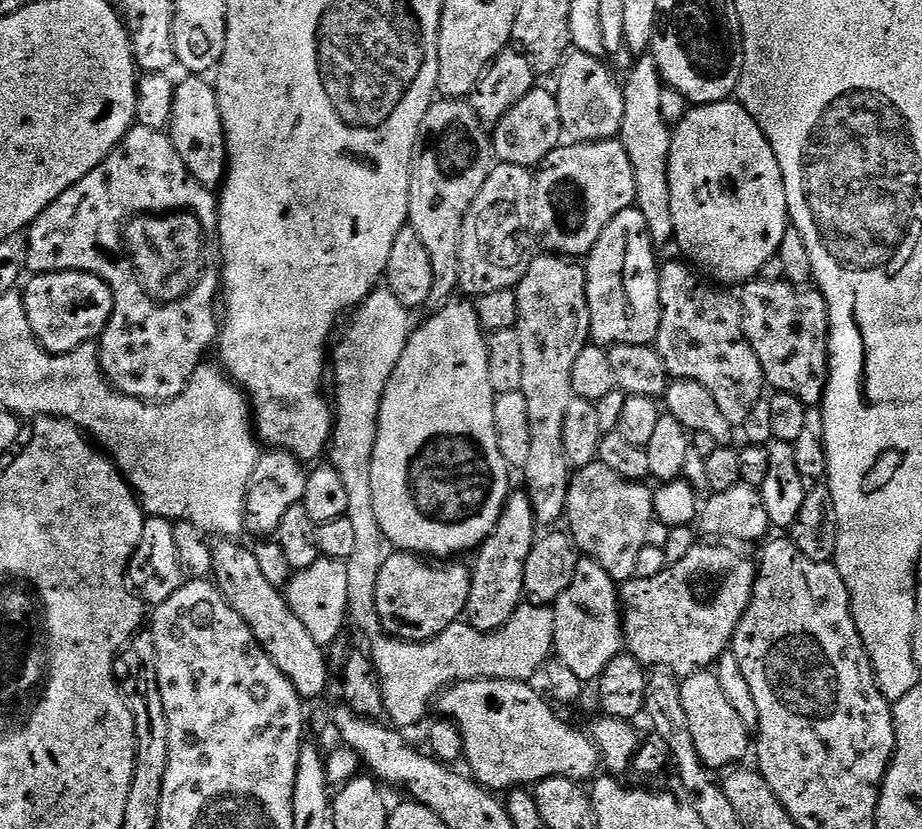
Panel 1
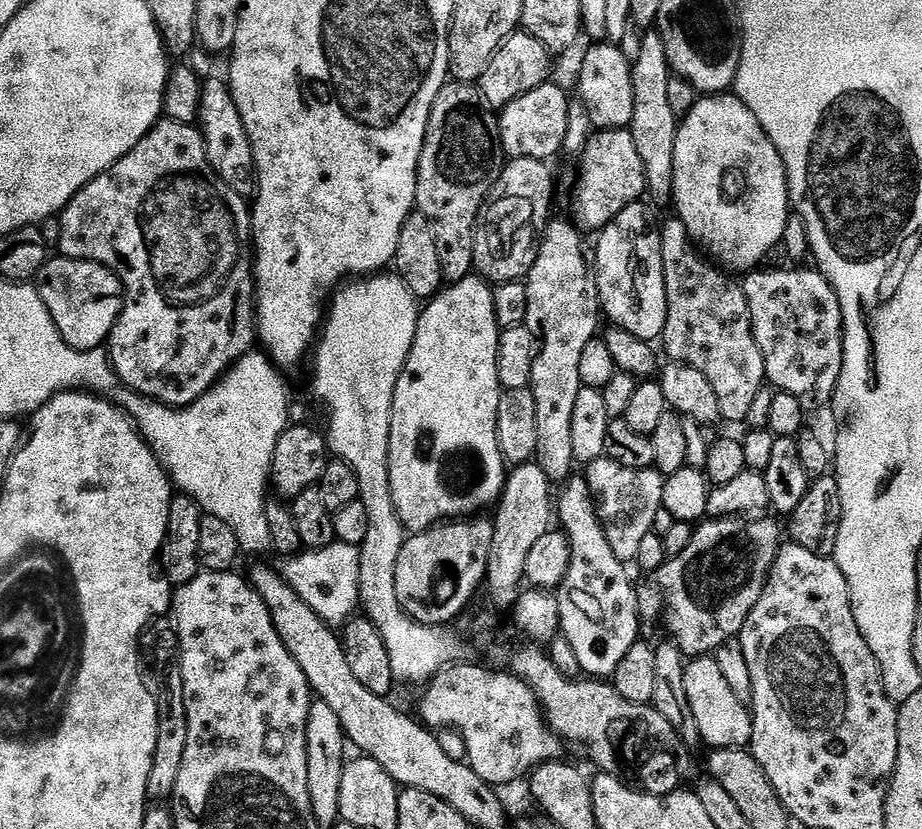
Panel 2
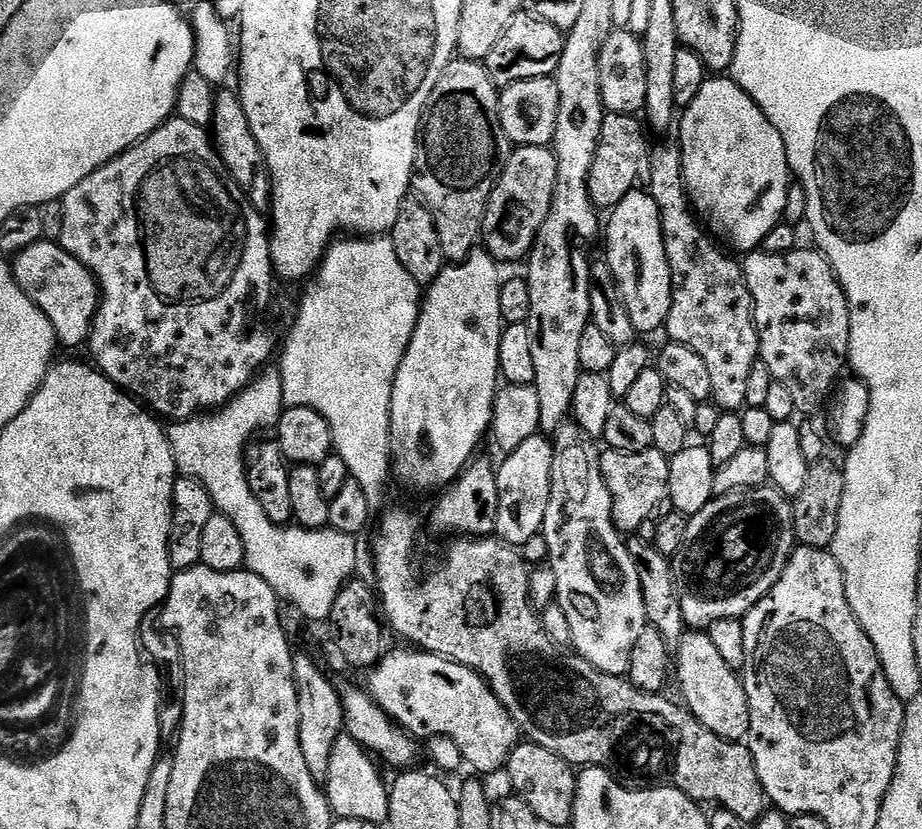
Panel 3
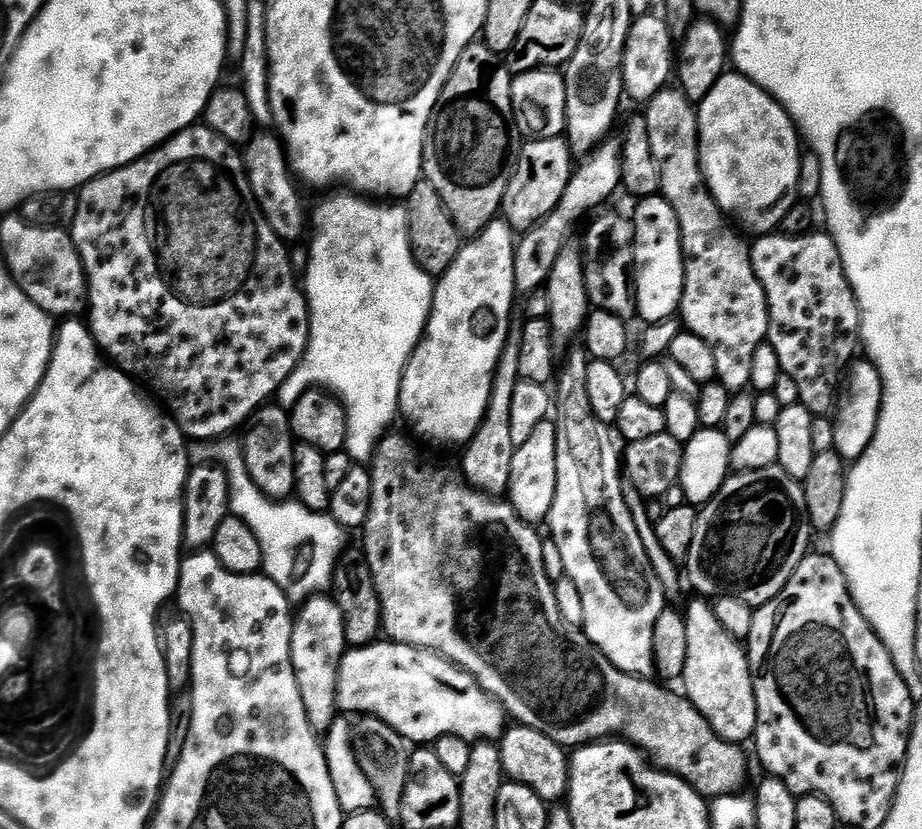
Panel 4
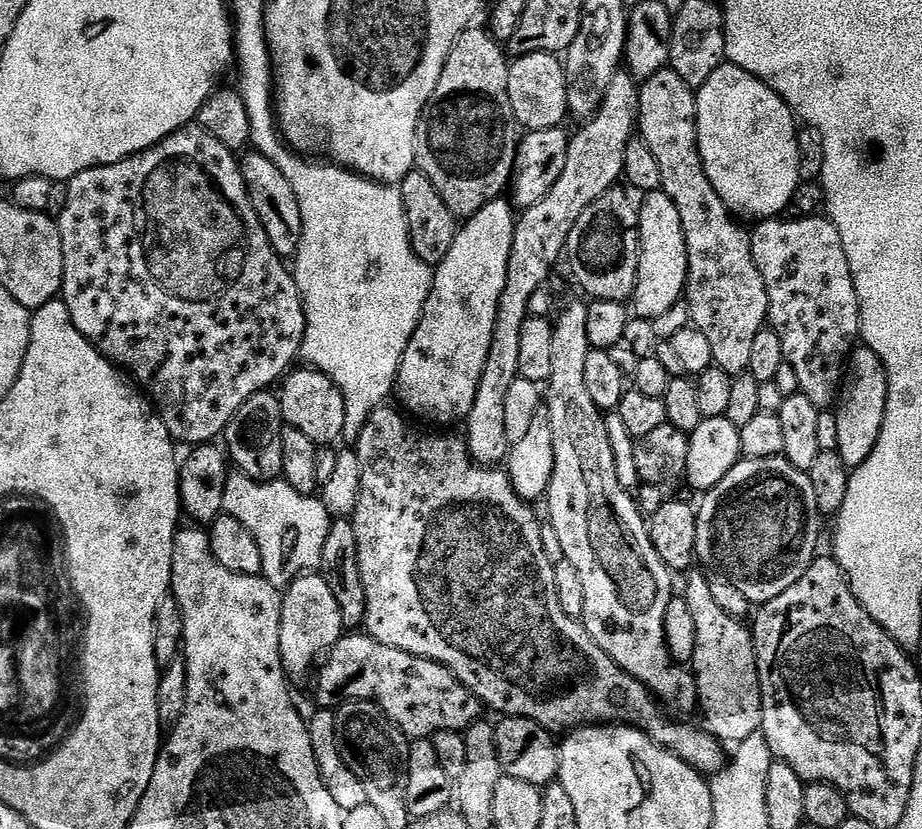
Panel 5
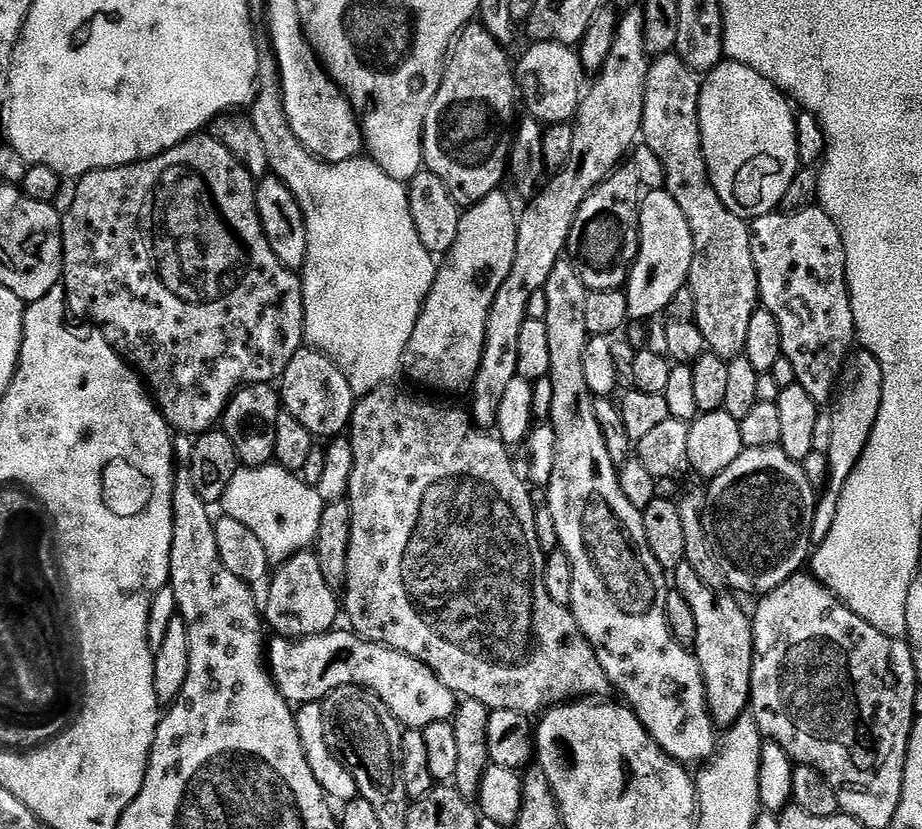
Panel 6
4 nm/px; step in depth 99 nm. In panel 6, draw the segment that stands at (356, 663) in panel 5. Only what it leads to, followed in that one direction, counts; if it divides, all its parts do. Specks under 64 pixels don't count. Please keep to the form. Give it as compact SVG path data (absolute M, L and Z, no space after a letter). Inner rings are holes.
M333 630L330 632L323 632L321 636L310 636L306 640L297 640L295 642L287 638L276 638L273 639L273 644L271 641L270 647L267 649L266 658L270 663L270 671L272 673L273 679L276 681L276 688L284 695L285 700L293 706L299 706L302 704L314 704L320 701L323 701L325 696L329 696L331 692L337 691L341 688L352 688L357 686L356 684L361 684L364 688L369 688L374 695L377 696L379 703L383 707L390 710L390 714L395 718L397 724L403 726L408 730L428 730L428 727L431 724L440 724L443 722L451 721L452 717L456 714L456 708L458 705L458 697L455 692L452 692L448 689L445 684L437 678L437 676L430 671L428 667L425 666L422 662L418 662L418 658L414 658L410 654L405 652L399 652L393 648L387 648L385 644L376 644L373 640L364 640L361 636L356 635L355 632L351 630L345 630L345 632L340 632L341 630Z

